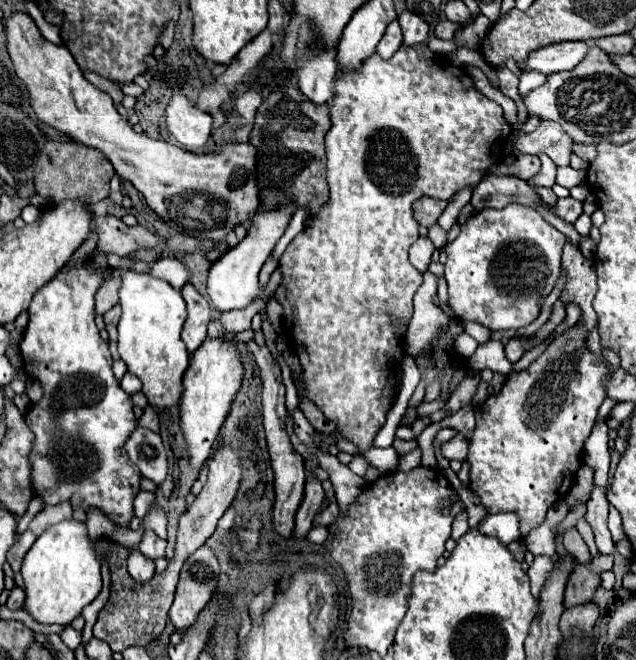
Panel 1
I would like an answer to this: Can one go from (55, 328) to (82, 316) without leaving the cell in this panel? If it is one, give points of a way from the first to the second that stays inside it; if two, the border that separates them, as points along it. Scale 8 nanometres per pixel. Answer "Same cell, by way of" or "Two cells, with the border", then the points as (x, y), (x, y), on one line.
Same cell, by way of (66, 316)

